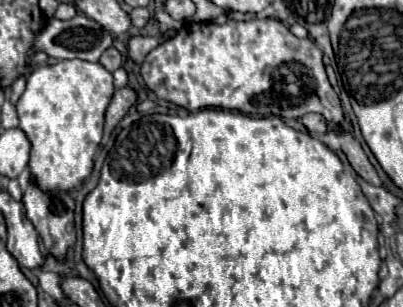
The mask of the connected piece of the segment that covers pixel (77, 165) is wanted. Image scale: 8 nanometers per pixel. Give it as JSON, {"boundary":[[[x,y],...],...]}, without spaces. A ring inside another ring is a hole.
{"boundary":[[[59,60],[57,64],[45,64],[31,70],[27,78],[27,88],[17,100],[19,128],[27,134],[31,142],[29,168],[43,190],[67,190],[71,192],[79,186],[93,170],[93,154],[103,136],[103,116],[115,92],[113,76],[97,62],[87,60]]]}

